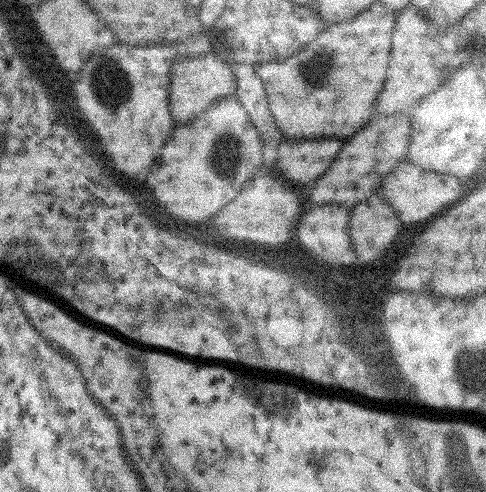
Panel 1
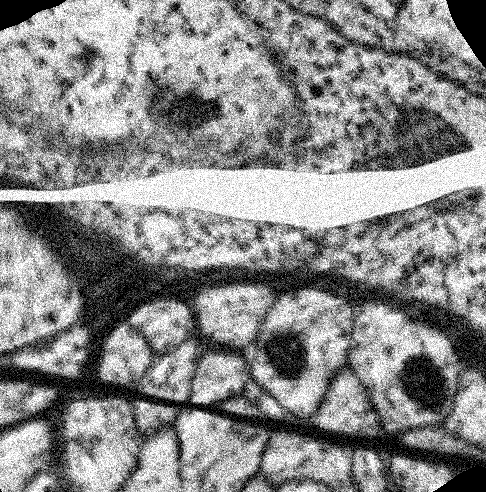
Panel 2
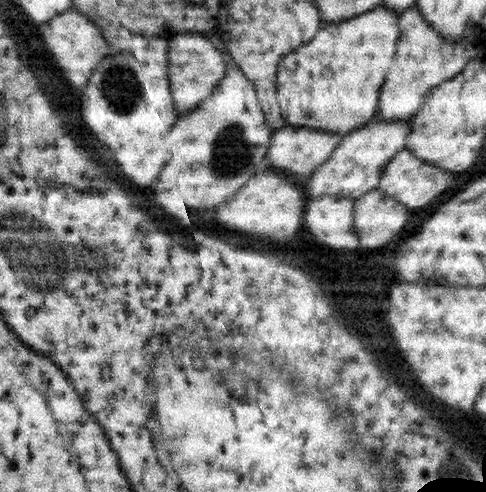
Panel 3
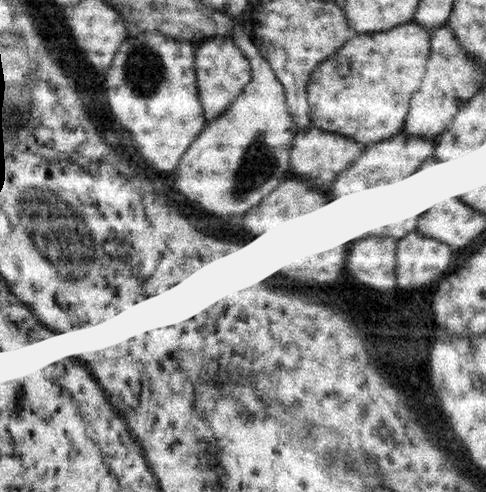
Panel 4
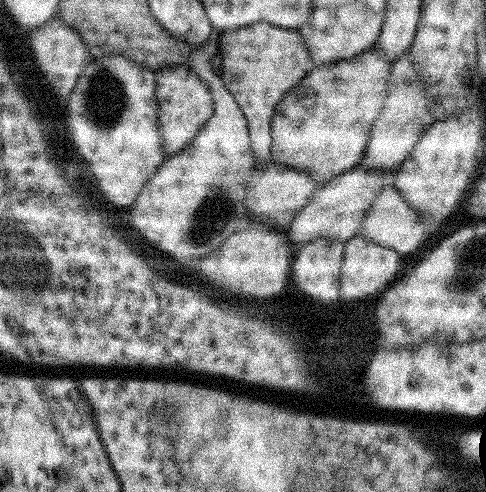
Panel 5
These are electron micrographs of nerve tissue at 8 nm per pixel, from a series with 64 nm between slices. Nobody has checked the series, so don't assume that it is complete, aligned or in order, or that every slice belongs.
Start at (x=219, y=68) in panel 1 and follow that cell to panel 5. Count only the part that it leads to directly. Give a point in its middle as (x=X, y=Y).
(x=182, y=105)

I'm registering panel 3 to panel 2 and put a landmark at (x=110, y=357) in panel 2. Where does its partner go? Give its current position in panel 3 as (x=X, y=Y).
(x=391, y=224)

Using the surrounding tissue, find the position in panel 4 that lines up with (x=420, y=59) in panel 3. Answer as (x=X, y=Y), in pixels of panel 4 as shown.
(x=454, y=71)

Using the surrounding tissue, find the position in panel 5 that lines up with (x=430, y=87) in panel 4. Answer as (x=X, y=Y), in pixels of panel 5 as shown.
(x=393, y=113)

